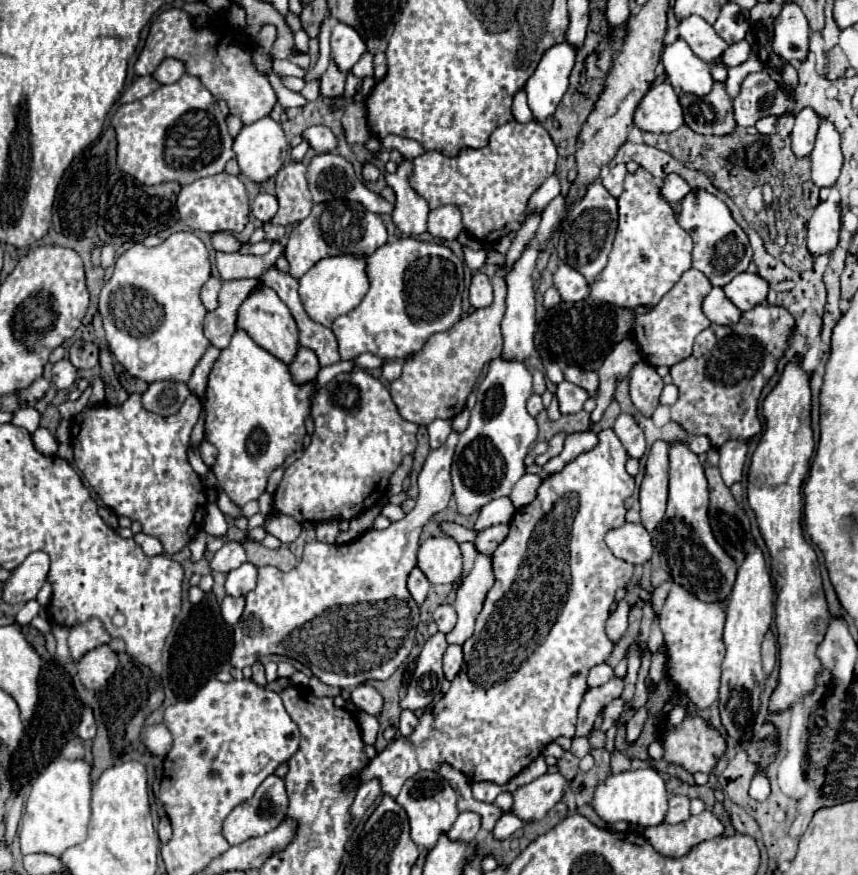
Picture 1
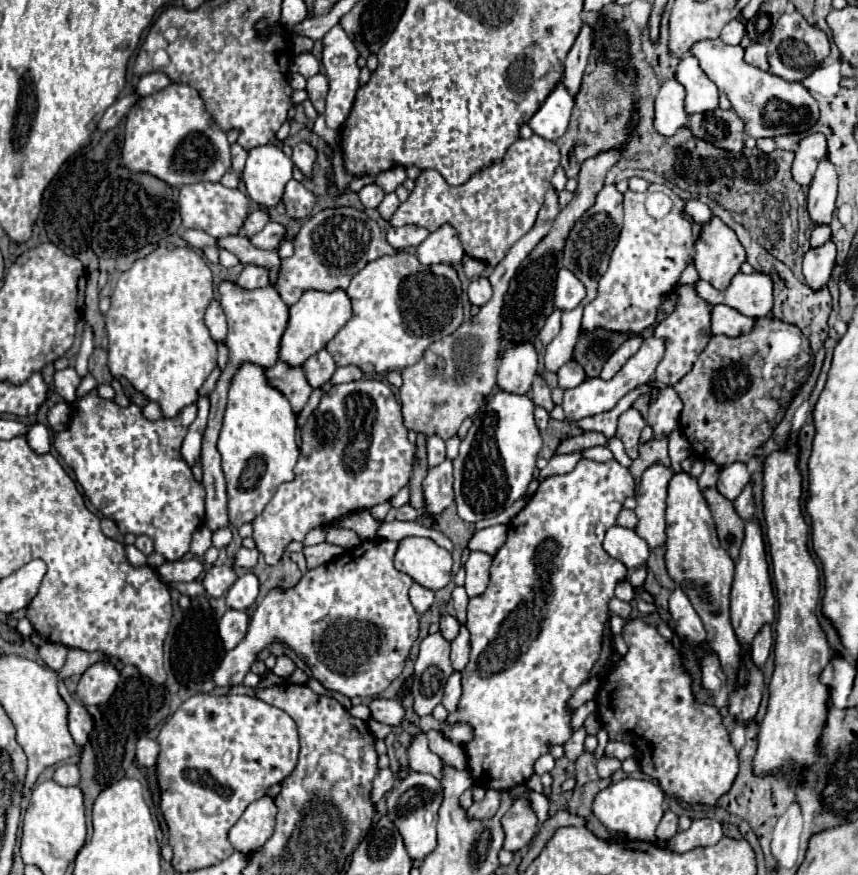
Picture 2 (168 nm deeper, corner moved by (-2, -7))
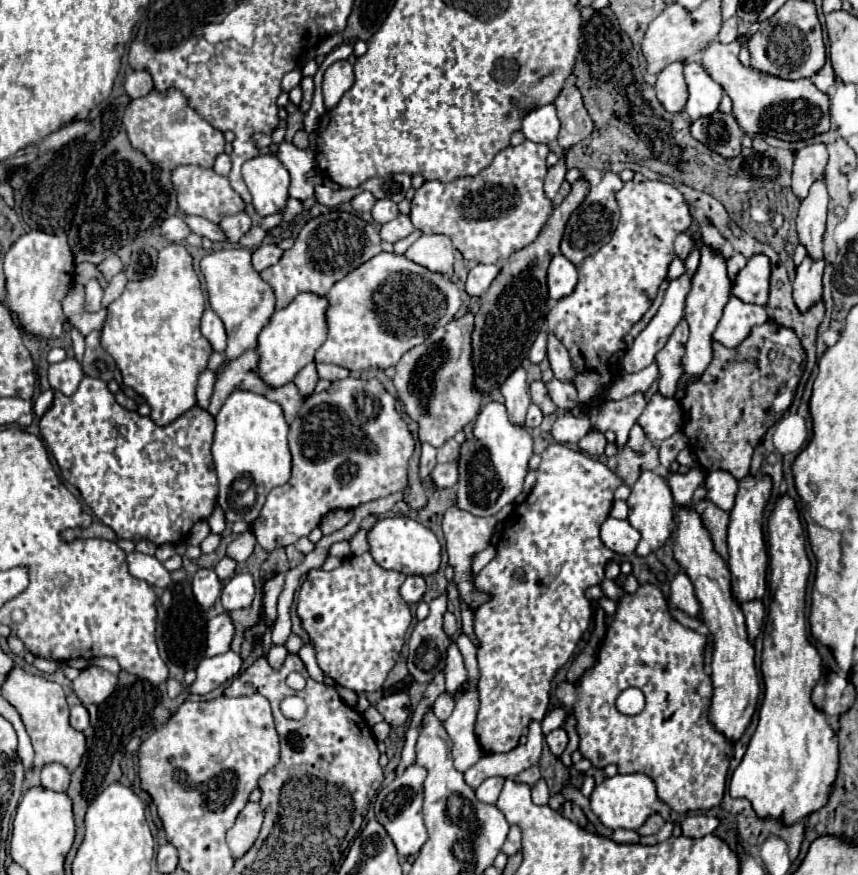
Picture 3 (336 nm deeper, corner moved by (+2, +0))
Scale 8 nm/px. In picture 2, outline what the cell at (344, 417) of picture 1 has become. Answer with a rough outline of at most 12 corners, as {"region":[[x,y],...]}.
{"region":[[388,384],[332,386],[302,428],[296,480],[254,518],[290,542],[390,502],[416,446]]}

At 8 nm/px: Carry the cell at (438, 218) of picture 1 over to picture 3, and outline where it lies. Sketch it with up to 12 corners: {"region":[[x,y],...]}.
{"region":[[420,235],[404,255],[452,275],[454,247],[446,235]]}

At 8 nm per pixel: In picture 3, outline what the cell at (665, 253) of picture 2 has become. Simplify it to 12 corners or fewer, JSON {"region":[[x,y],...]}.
{"region":[[628,181],[612,239],[546,325],[580,403],[626,445],[642,393],[606,401],[608,357],[652,305],[692,217],[664,181]]}

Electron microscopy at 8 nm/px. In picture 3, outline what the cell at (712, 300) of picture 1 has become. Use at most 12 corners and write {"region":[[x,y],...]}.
{"region":[[732,297],[714,339],[736,347],[768,321],[760,305]]}

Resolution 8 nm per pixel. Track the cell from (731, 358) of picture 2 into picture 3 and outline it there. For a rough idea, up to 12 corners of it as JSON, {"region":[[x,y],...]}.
{"region":[[754,327],[680,399],[704,471],[748,475],[806,351],[790,327]]}

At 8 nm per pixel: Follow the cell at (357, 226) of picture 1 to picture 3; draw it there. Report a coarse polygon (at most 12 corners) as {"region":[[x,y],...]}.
{"region":[[330,211],[260,275],[282,309],[302,291],[326,295],[392,249],[372,223]]}

